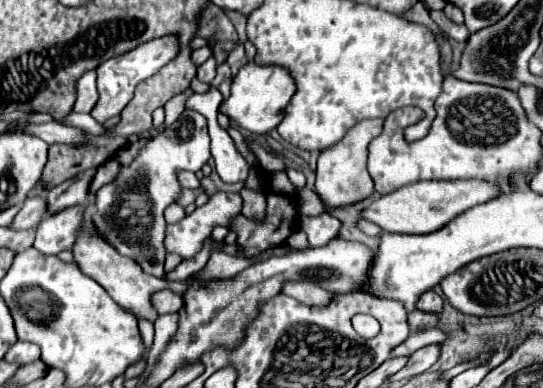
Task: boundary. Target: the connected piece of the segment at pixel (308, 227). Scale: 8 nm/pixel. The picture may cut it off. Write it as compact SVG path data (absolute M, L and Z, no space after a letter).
M322 213L322 215L316 215L316 217L306 217L304 215L300 219L300 225L306 231L309 248L314 248L332 241L332 237L338 235L342 223L334 215Z

